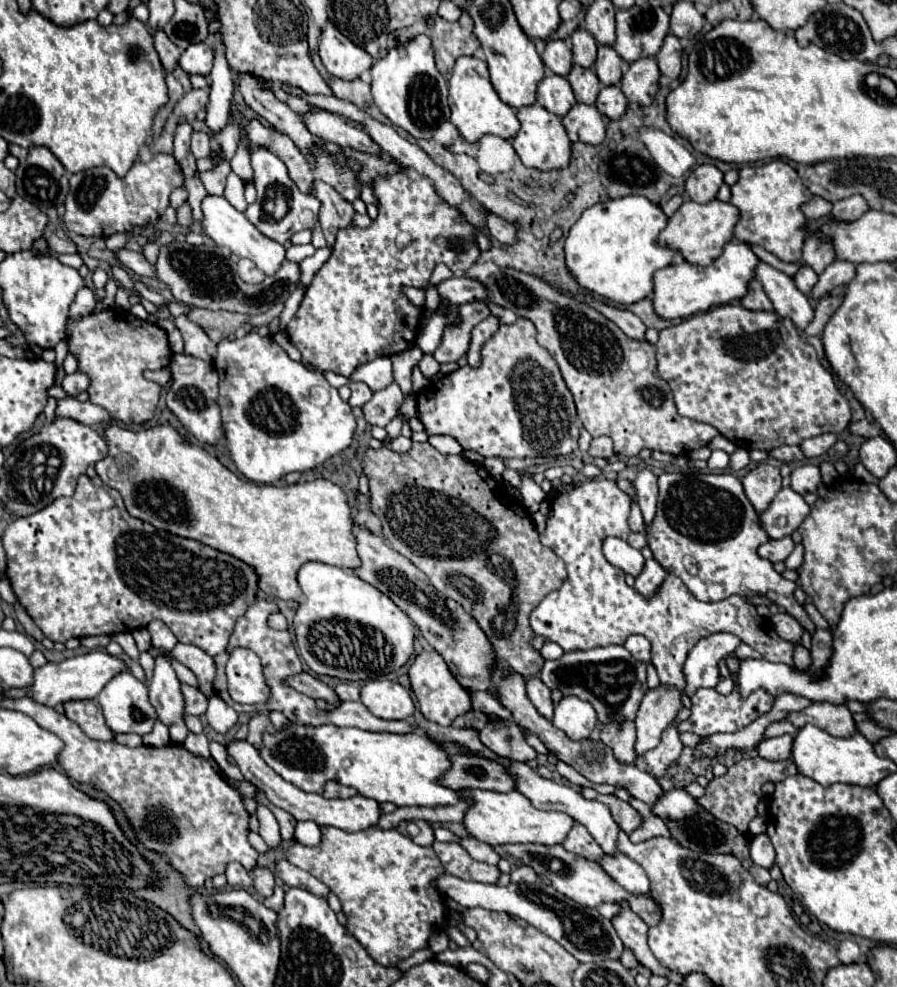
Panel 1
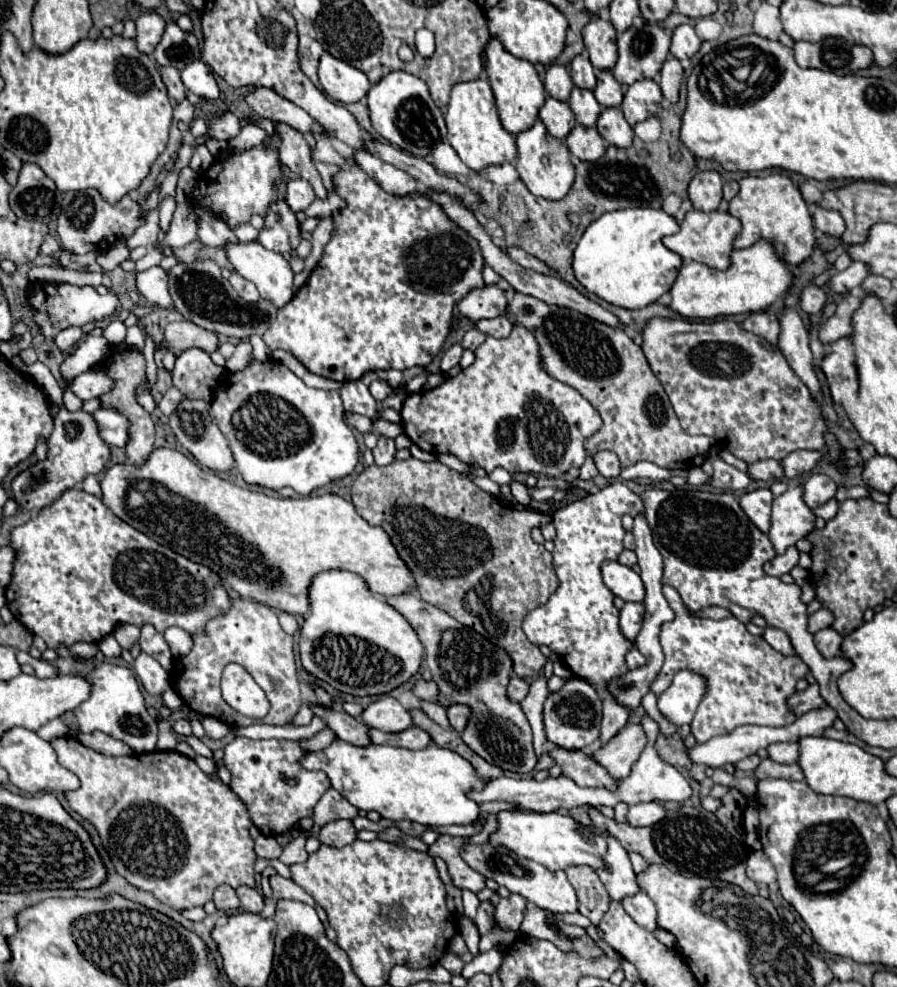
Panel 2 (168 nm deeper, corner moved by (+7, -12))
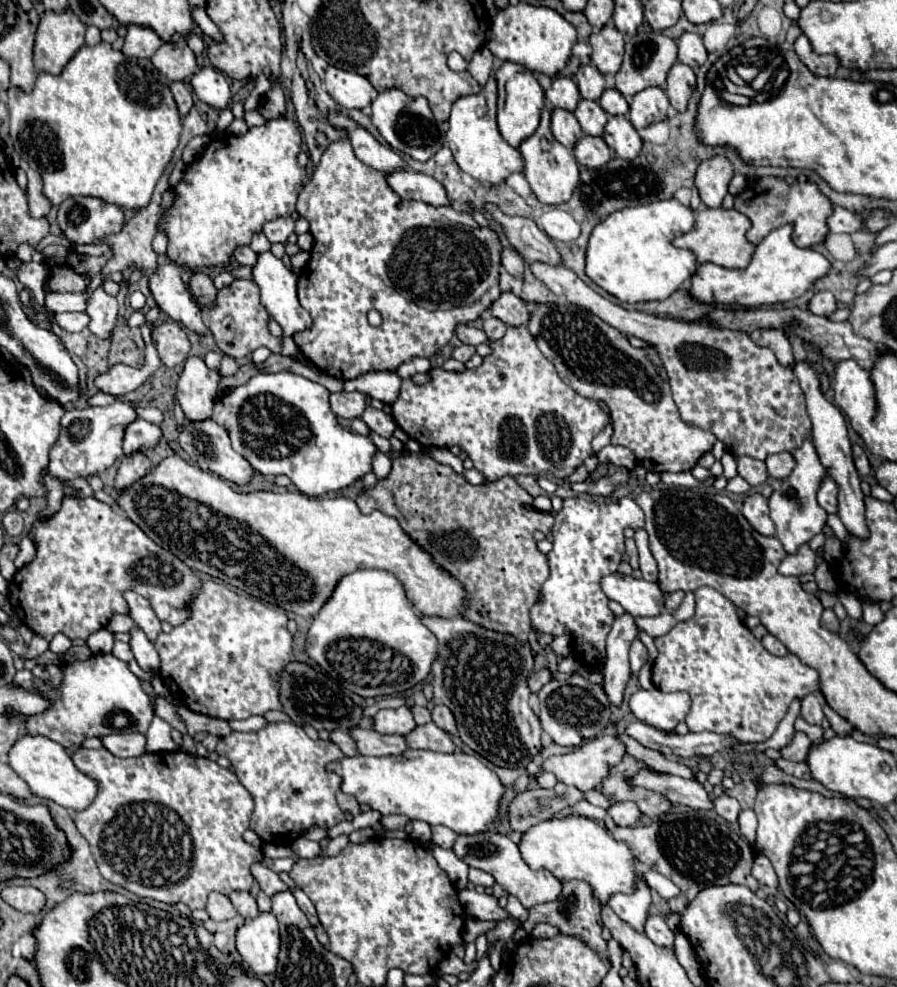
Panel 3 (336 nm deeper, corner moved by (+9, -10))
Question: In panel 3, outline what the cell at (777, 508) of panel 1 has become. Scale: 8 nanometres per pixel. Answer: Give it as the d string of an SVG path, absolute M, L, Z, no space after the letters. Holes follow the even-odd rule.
M808 439L800 449L796 449L794 453L796 459L796 467L794 471L776 485L774 493L768 499L770 505L770 519L774 521L776 527L776 539L784 545L786 553L796 553L800 545L808 543L816 533L822 531L822 525L826 523L826 511L816 503L816 491L820 481L826 475L826 469L822 467L822 463L818 461L818 455L814 453L814 445Z

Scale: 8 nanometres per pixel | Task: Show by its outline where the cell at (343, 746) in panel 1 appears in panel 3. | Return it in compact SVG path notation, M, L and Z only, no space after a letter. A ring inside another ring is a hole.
M406 749L400 755L386 757L342 757L338 761L330 761L326 765L328 771L338 773L342 777L342 791L352 795L360 805L368 805L370 809L380 811L382 815L406 815L410 821L426 821L430 825L444 825L456 833L482 833L494 825L494 817L498 817L498 803L504 795L504 787L496 773L492 773L484 763L480 763L474 755L466 753L436 753L436 751L420 751Z

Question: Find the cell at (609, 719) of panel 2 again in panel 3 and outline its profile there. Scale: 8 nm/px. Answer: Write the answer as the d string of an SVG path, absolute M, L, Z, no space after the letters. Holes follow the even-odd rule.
M622 613L614 619L606 641L606 663L604 663L604 691L612 707L620 707L624 689L630 679L628 649L638 637L638 627L630 613Z

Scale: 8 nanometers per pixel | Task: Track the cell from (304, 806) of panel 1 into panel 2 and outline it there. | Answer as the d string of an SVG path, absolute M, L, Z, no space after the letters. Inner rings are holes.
M332 821L320 829L318 839L328 847L344 847L356 841L356 829L352 821Z

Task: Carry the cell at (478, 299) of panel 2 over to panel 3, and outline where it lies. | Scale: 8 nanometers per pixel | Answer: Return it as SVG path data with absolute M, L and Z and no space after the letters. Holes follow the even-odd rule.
M510 291L502 293L502 295L490 305L488 311L490 311L492 317L504 321L506 325L514 325L514 327L526 325L528 317L530 317L530 311L526 309L526 303L524 303L520 297L516 297L514 293L510 293Z

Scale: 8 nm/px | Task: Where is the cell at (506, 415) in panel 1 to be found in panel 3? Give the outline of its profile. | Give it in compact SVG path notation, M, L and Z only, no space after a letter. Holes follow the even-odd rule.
M520 325L520 327L508 327L506 335L498 341L488 341L492 353L484 357L482 365L476 367L476 369L466 369L466 371L460 371L460 373L450 373L450 371L444 371L440 367L434 367L430 369L432 373L432 381L426 383L426 385L414 385L412 379L404 379L402 381L402 389L400 389L400 395L398 399L392 403L392 417L394 421L398 423L398 427L402 427L414 441L418 441L422 447L460 447L472 461L474 461L474 467L484 473L484 477L488 479L488 483L496 481L496 479L502 479L504 475L520 475L520 473L530 473L530 475L554 475L554 477L562 477L566 479L590 453L590 443L592 439L610 423L610 417L608 413L604 413L598 405L598 401L594 399L586 399L586 397L580 397L574 389L570 389L556 373L554 365L544 357L544 353L538 349L534 337L530 335L530 331L526 329L526 325Z

